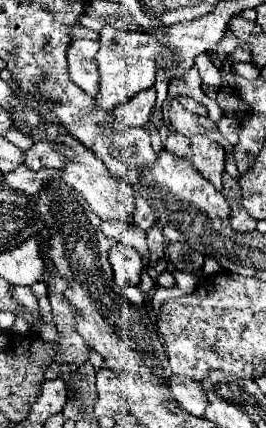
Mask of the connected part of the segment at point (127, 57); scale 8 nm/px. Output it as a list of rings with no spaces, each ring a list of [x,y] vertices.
[[[105,26],[99,32],[99,52],[97,52],[97,70],[99,70],[99,94],[95,96],[95,110],[111,112],[117,104],[133,98],[137,92],[155,86],[155,56],[167,56],[161,42],[153,34],[137,32],[137,30],[117,30]]]

